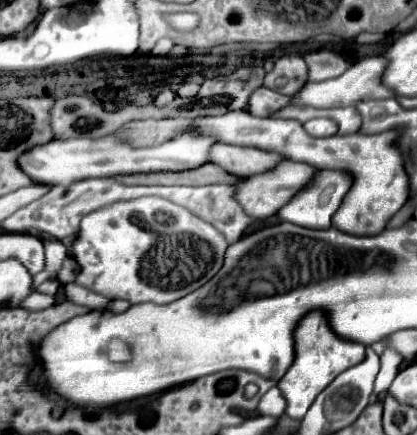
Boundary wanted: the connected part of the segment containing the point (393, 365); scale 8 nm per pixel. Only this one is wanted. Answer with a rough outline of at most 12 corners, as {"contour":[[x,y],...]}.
{"contour":[[391,349],[381,357],[381,371],[377,375],[375,397],[389,391],[399,373],[401,357]]}

